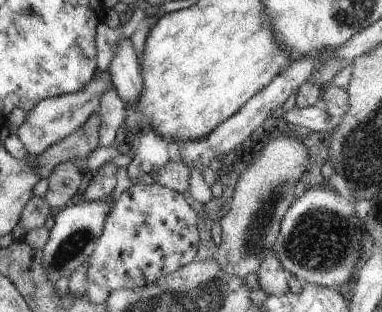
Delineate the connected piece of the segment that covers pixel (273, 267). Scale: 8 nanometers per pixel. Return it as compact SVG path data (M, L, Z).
M272 249L267 252L261 262L257 275L259 276L260 294L262 296L282 296L289 292L288 284L290 282L288 282L288 278L292 274L282 266Z

